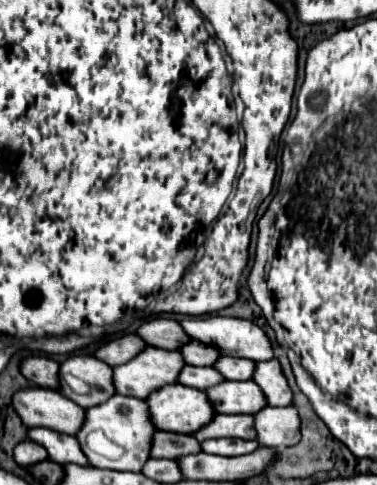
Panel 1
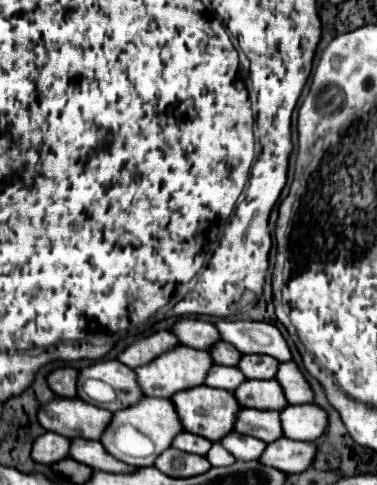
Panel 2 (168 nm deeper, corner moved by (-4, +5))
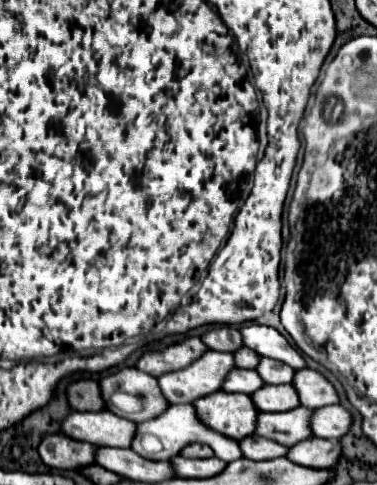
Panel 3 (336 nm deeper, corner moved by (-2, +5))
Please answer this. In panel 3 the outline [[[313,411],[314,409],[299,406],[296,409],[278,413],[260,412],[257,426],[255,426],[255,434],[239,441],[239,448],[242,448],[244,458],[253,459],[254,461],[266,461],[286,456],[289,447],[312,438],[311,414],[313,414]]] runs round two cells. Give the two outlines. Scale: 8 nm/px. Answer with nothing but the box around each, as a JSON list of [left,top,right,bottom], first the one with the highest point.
[[255,406,314,447],[239,434,289,461]]

